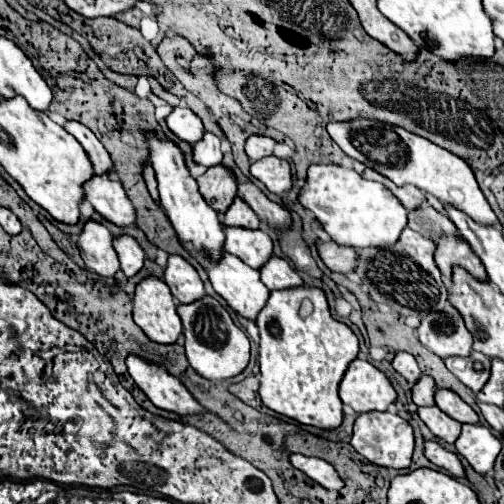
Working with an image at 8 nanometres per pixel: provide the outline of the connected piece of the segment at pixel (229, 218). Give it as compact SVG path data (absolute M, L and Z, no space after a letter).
M235 198L233 204L229 206L229 210L225 212L225 218L223 218L225 224L229 226L245 226L245 228L259 228L259 218L257 214L245 204L243 198Z

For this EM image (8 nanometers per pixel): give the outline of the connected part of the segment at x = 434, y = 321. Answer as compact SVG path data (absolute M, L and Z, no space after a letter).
M451 304L443 312L429 312L417 328L419 342L441 358L467 356L473 336L467 330L463 316Z

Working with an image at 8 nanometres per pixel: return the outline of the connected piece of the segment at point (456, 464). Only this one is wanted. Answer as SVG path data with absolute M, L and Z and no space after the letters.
M425 442L425 456L439 468L447 470L449 474L453 474L455 478L465 478L465 468L461 464L461 460L457 458L457 454L445 450L441 444L437 442Z

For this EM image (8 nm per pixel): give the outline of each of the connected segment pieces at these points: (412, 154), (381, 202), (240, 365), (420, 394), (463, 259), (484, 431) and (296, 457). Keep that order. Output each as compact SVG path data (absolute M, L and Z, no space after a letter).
M353 120L353 122L331 122L327 124L327 132L331 140L353 160L359 160L361 164L373 168L375 172L387 176L395 186L413 184L419 190L433 194L443 204L449 204L467 216L471 216L475 222L483 226L497 226L501 228L499 218L491 210L487 198L477 186L477 180L473 176L473 170L467 166L465 160L459 156L447 152L445 148L439 148L437 144L407 132L399 126L385 126L377 120Z
M309 166L307 182L299 192L299 202L315 214L337 244L355 250L395 244L407 226L409 214L409 210L383 184L363 180L355 170L343 166Z
M205 294L191 304L179 304L177 314L183 322L185 354L197 374L207 380L225 380L245 370L249 364L249 338L235 326L227 308L217 298Z
M423 374L413 386L411 386L411 398L417 406L431 406L433 402L433 392L435 392L435 382L431 376Z
M441 236L433 238L437 242L437 268L441 270L443 276L451 278L453 276L453 266L465 268L473 278L479 278L481 282L487 282L487 272L477 254L469 248L469 244L461 238L455 236Z
M463 424L455 448L479 474L487 474L501 452L501 440L487 426Z
M289 454L289 462L297 470L307 474L311 480L319 482L321 486L325 486L329 490L339 490L343 486L341 478L333 470L333 466L325 460L321 460L321 458L309 458L309 456L303 456L303 454Z

